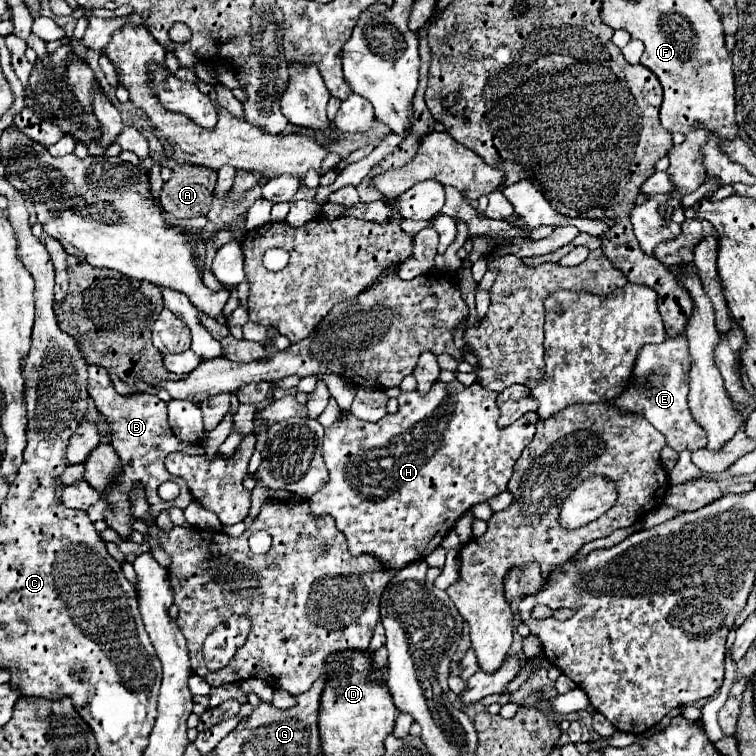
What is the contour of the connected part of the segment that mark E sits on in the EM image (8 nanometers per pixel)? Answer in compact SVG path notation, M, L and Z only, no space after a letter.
M685 336L667 338L661 344L647 344L639 350L633 374L625 390L611 400L613 408L619 408L623 414L641 414L647 418L665 438L667 446L677 452L683 450L699 450L707 442L705 432L699 424L695 424L689 406L687 406L687 392L689 392L689 348Z

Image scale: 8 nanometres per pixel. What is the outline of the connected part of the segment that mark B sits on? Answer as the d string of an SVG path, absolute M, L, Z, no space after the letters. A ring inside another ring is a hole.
M89 366L89 396L93 398L99 414L105 416L105 422L109 422L111 426L111 446L117 452L119 460L121 460L121 474L115 480L115 484L111 484L111 488L103 494L105 500L109 502L109 508L105 512L105 524L119 532L119 536L123 540L131 538L133 532L133 524L137 522L135 516L131 516L131 490L135 488L135 484L139 484L145 490L147 496L147 504L151 504L151 520L155 520L163 510L171 508L171 506L179 506L179 508L187 508L193 500L191 496L187 496L187 484L183 478L171 476L163 464L165 456L169 452L185 452L185 454L205 454L201 444L189 444L179 440L167 422L167 410L165 410L165 402L161 402L157 396L153 394L133 394L133 396L121 396L113 390L113 384L109 380L109 374L105 368L101 366ZM173 480L181 486L181 494L179 498L175 498L173 502L165 502L159 498L157 488L159 484Z

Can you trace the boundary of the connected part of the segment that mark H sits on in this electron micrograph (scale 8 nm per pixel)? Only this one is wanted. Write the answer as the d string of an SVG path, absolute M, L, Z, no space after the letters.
M455 380L451 384L435 382L425 396L417 390L401 392L399 412L387 414L379 422L363 422L347 412L343 420L325 428L323 458L329 470L329 480L309 498L311 514L333 516L337 530L345 534L353 556L371 554L391 570L401 570L411 562L427 558L441 546L441 540L465 512L507 490L517 458L535 436L535 424L539 420L535 412L527 412L509 428L497 428L499 408L495 398L495 392L477 382L465 388Z

